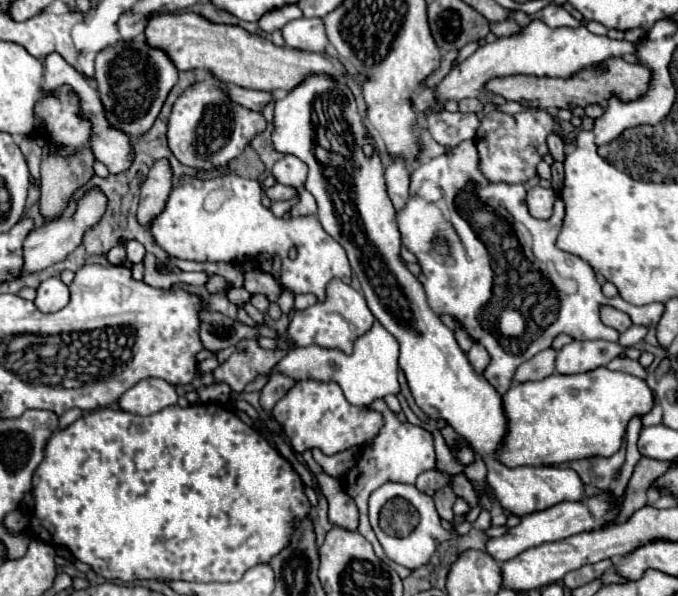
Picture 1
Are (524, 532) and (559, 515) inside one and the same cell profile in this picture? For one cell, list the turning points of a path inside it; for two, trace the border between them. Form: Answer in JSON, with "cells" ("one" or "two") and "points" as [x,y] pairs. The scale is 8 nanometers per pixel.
{"cells":"one","points":[[540,519]]}

